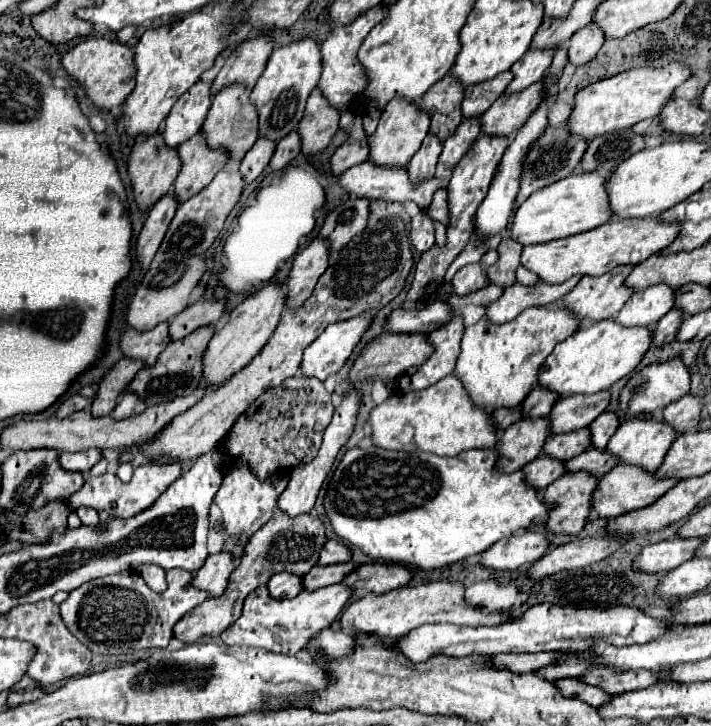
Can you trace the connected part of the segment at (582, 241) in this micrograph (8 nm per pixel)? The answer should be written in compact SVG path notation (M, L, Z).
M656 218L642 220L608 220L602 226L596 226L584 234L574 234L572 238L560 238L548 244L524 246L522 266L530 272L536 272L540 280L548 284L562 284L572 276L602 276L616 268L618 264L636 266L650 258L652 254L666 248L678 234L676 224L662 224Z

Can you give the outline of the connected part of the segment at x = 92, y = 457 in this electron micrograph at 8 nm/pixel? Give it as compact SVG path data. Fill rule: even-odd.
M82 450L82 452L64 452L60 454L60 466L64 470L76 470L76 472L86 472L90 470L98 460L102 458L100 450Z

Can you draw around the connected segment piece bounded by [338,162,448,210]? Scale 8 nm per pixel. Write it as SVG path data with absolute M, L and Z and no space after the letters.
M362 162L362 164L356 164L352 168L348 168L346 172L342 172L338 176L338 184L344 192L348 192L350 196L356 196L356 198L366 198L366 200L386 200L386 202L402 202L402 200L414 200L422 210L426 210L430 206L430 200L432 200L432 194L434 190L438 188L446 188L448 182L444 180L426 180L424 184L418 184L418 186L412 186L408 184L408 176L406 176L406 168L380 168L376 164L370 164L370 162Z

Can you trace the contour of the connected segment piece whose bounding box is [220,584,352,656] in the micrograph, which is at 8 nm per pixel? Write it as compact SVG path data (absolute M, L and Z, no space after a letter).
M336 584L336 586L320 588L318 592L302 590L294 598L272 600L268 594L268 588L258 586L244 600L242 616L220 634L220 640L226 646L250 646L250 648L264 648L276 654L296 656L298 652L302 652L304 644L308 644L308 640L316 636L316 632L320 632L322 628L326 628L336 620L340 610L346 606L350 594L352 592L348 588L344 588L342 584Z

